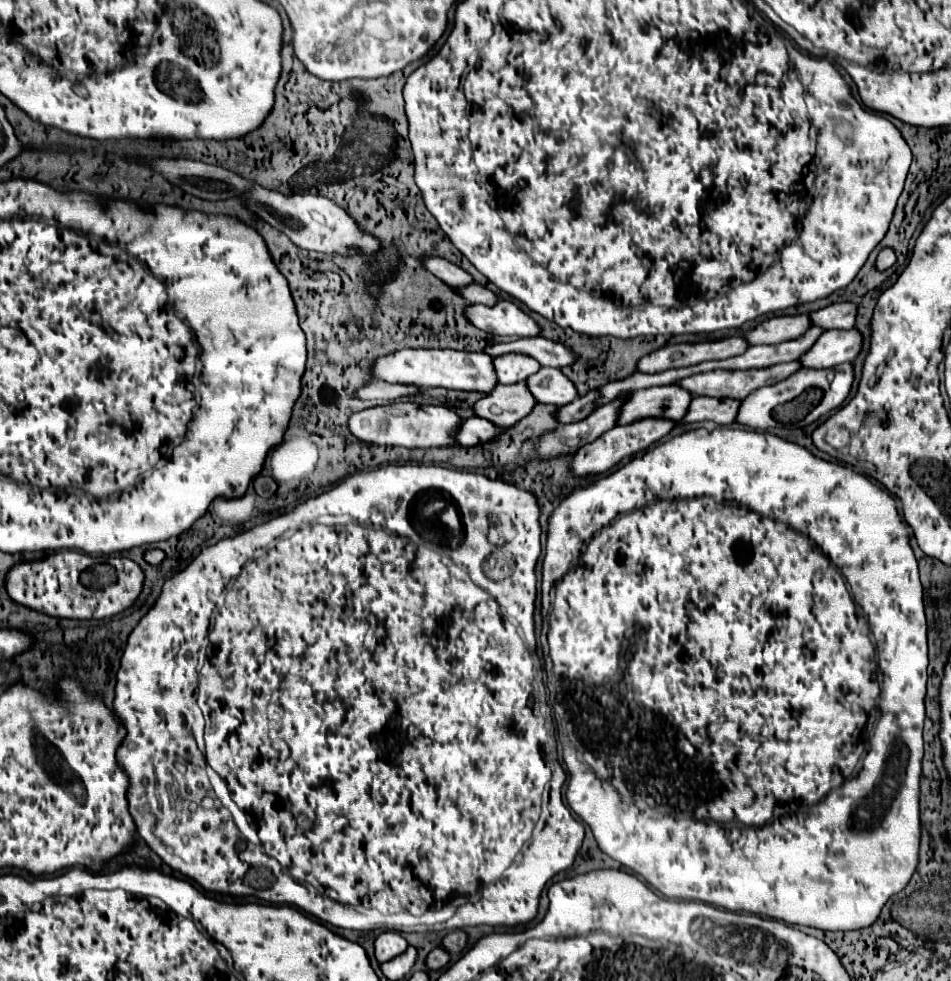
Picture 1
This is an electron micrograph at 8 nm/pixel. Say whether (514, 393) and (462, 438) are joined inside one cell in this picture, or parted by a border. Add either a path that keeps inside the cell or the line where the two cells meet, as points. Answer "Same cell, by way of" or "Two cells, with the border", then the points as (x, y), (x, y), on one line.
Two cells, with the border (476, 415), (480, 416), (482, 419), (490, 420), (490, 423), (497, 424), (498, 427), (506, 429)

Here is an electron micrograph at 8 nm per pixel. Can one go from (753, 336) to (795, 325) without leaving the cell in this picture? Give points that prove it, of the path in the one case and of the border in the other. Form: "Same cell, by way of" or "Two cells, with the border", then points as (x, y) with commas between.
Same cell, by way of (793, 327)

